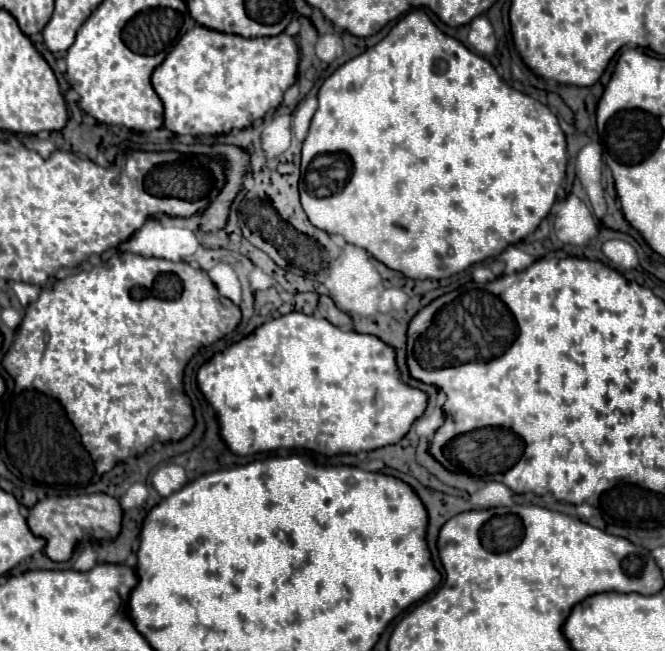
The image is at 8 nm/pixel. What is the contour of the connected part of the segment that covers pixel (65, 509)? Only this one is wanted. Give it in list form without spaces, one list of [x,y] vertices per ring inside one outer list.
[[[78,494],[52,496],[36,502],[28,510],[28,526],[34,536],[46,540],[44,554],[54,562],[66,562],[80,540],[110,540],[120,532],[122,508],[116,498],[108,494]]]

